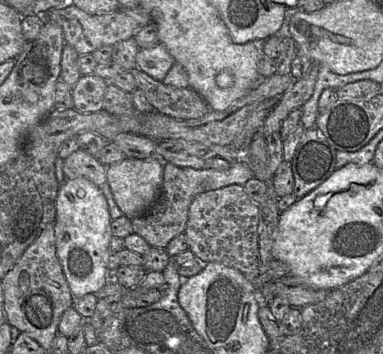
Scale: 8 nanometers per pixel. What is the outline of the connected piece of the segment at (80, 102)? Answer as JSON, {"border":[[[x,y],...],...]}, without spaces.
{"border":[[[81,75],[72,88],[73,108],[80,113],[97,112],[103,108],[108,81],[95,75]]]}

